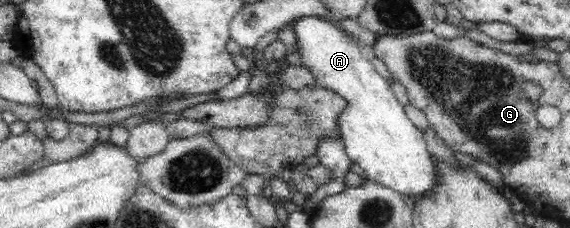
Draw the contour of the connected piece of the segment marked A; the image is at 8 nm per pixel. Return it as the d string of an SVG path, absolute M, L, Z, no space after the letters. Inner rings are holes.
M302 16L289 26L295 36L295 51L300 54L302 67L315 77L315 87L333 92L346 101L344 111L337 117L339 125L338 139L353 164L358 164L365 172L367 179L393 189L395 192L413 194L416 197L434 189L437 184L436 167L432 155L426 150L426 143L416 126L407 118L404 107L395 100L391 87L379 76L374 65L362 56L357 41L336 23L316 16Z

